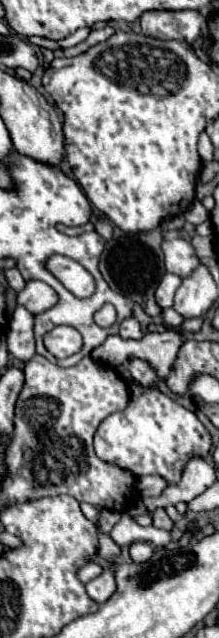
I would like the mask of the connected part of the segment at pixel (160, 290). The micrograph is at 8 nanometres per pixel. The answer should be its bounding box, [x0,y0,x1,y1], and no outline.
[155,273,181,309]

